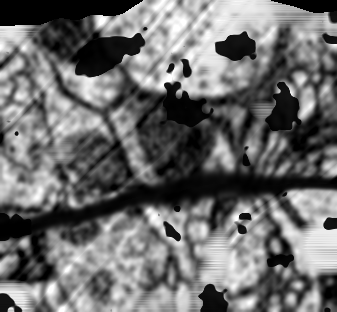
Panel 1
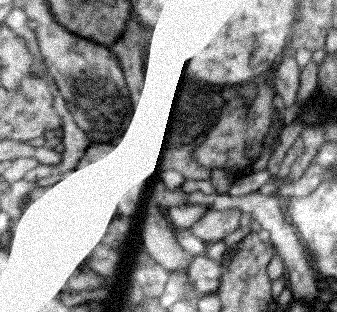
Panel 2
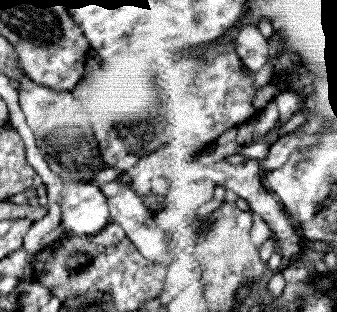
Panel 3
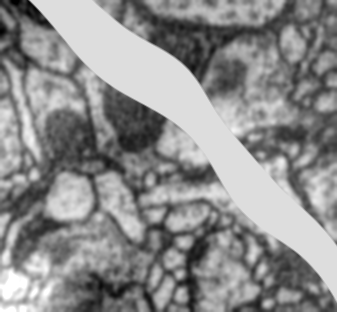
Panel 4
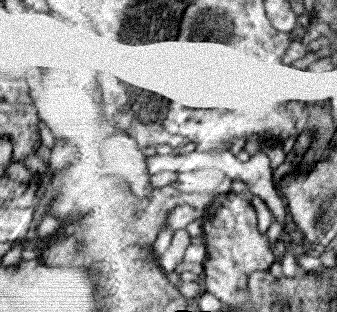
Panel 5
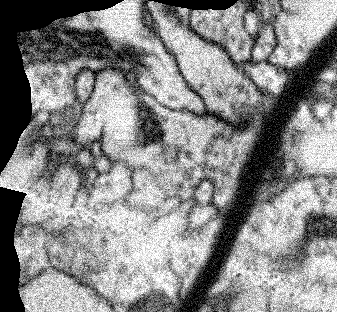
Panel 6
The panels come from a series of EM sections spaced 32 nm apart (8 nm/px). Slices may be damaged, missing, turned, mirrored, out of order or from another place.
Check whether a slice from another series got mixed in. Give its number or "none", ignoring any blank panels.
6

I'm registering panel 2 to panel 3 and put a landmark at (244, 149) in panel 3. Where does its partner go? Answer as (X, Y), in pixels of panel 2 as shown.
(271, 179)

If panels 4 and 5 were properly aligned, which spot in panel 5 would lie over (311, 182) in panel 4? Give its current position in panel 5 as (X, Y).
(293, 189)

